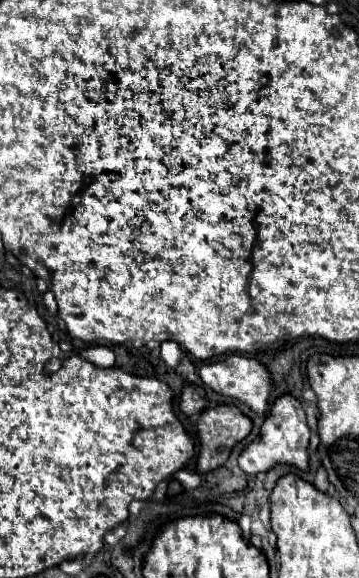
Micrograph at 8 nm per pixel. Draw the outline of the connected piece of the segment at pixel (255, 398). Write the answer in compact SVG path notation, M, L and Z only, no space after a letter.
M233 353L233 355L229 355L227 359L223 359L219 363L203 365L199 369L199 377L203 379L205 385L209 385L219 395L235 397L237 401L249 405L253 411L267 413L267 397L269 397L269 391L271 391L271 377L269 377L267 369L257 359L249 359L245 355Z

